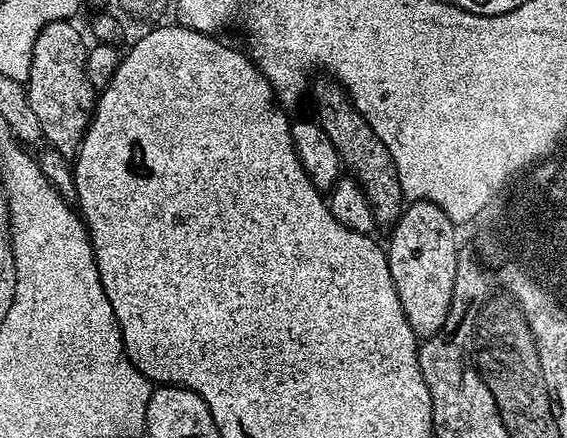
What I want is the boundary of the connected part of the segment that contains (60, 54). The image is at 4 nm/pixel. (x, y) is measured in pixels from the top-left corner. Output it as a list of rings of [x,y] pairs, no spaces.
[[[59,20],[56,24],[50,24],[36,39],[34,54],[30,62],[30,74],[26,81],[28,105],[38,114],[38,126],[42,126],[42,137],[47,147],[55,148],[61,157],[75,157],[80,151],[80,144],[84,141],[84,135],[88,124],[92,121],[92,113],[98,99],[97,89],[93,88],[90,78],[84,69],[84,63],[88,57],[89,45],[84,44],[84,36],[75,28],[72,20]]]

